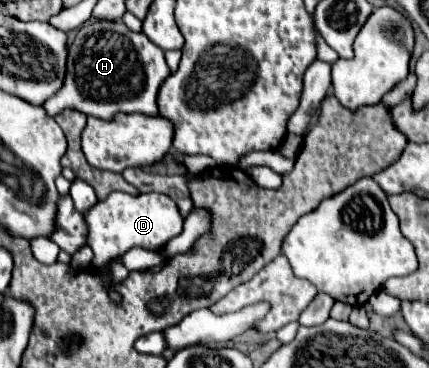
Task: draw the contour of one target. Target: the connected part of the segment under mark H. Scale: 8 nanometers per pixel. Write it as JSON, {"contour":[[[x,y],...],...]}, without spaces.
{"contour":[[[86,21],[76,35],[76,41],[68,47],[68,67],[62,89],[50,97],[42,107],[50,117],[58,115],[62,109],[70,107],[98,119],[110,119],[114,113],[142,113],[158,115],[158,89],[162,81],[170,75],[170,69],[164,61],[164,51],[154,45],[144,33],[132,33],[122,21]]]}

